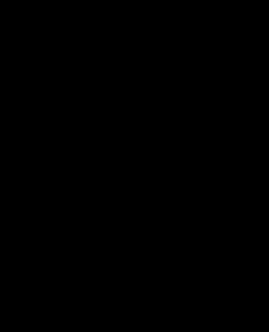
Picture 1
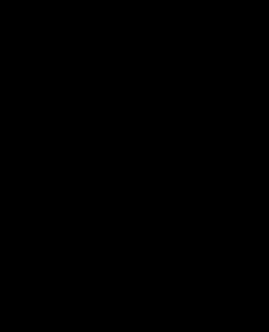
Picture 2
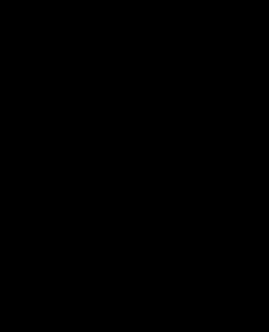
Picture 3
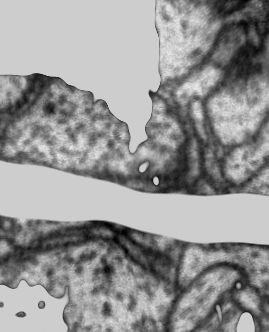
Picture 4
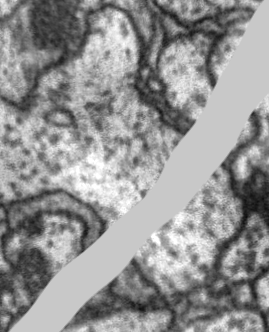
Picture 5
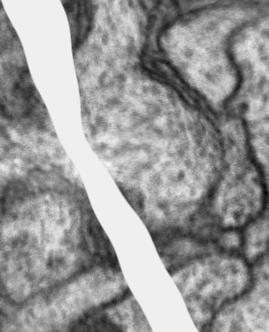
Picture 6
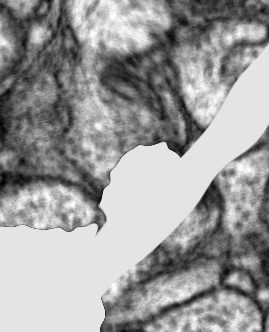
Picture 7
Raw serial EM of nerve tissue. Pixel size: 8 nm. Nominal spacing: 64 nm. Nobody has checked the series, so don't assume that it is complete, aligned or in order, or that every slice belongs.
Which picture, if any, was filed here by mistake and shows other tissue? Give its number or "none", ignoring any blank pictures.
none

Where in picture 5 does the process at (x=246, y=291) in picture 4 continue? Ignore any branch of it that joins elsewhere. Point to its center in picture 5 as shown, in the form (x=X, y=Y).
(x=243, y=294)

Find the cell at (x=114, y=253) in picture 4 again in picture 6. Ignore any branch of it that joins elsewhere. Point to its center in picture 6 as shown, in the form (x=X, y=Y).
(x=40, y=241)

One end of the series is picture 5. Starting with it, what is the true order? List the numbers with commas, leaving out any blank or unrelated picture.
5, 6, 7, 4

